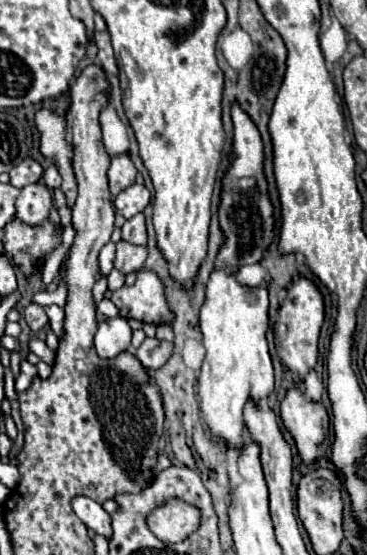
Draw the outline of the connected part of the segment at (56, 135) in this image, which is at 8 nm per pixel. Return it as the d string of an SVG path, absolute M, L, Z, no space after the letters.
M41 109L35 115L35 123L37 129L41 133L41 153L49 159L57 161L57 169L63 177L63 185L61 191L65 193L67 205L73 207L75 199L77 199L77 183L75 183L75 175L73 175L73 167L71 167L71 147L67 143L67 123L63 117L59 117L55 111L47 111Z

